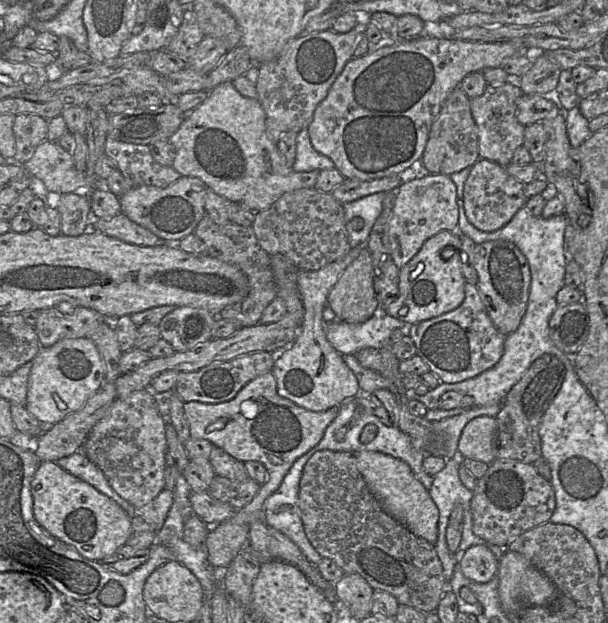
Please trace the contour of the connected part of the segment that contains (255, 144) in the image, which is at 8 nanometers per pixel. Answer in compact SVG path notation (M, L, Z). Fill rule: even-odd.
M232 82L222 83L209 91L207 99L185 116L169 141L175 153L172 167L182 177L199 178L207 189L231 203L241 203L253 212L269 208L285 193L302 188L314 188L320 173L320 170L295 172L293 168L288 167L277 143L268 136L266 115L258 98L243 97Z

